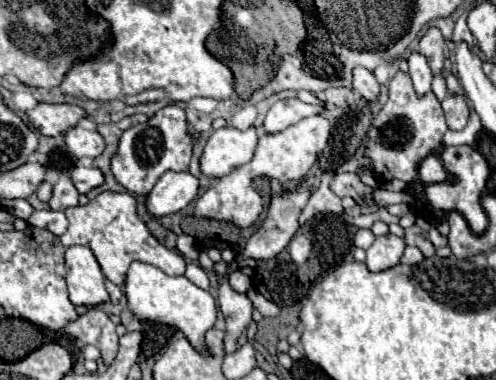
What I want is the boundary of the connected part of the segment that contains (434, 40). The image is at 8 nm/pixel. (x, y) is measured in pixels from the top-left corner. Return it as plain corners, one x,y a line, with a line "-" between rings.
428,29
428,33
418,43
418,53
422,53
426,57
434,75
438,75
442,71
442,65
444,65
442,45
444,45
444,37
438,29

